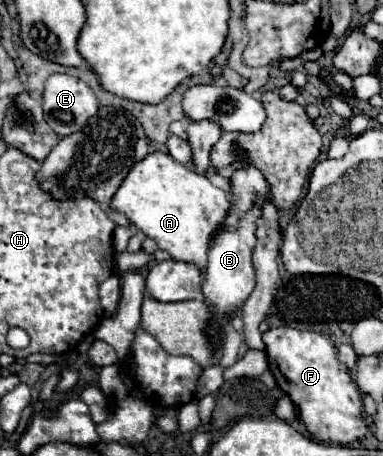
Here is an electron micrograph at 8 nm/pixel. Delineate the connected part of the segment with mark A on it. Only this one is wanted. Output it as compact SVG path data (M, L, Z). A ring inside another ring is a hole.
M151 151L145 159L137 161L137 165L133 165L133 169L127 173L125 181L121 181L111 201L111 209L123 213L143 235L155 239L159 249L167 251L175 261L191 261L201 269L205 269L207 265L209 239L215 235L221 221L225 219L229 205L231 205L229 197L223 189L215 187L205 175L195 173L193 169L173 161L169 153L161 153L161 151Z

